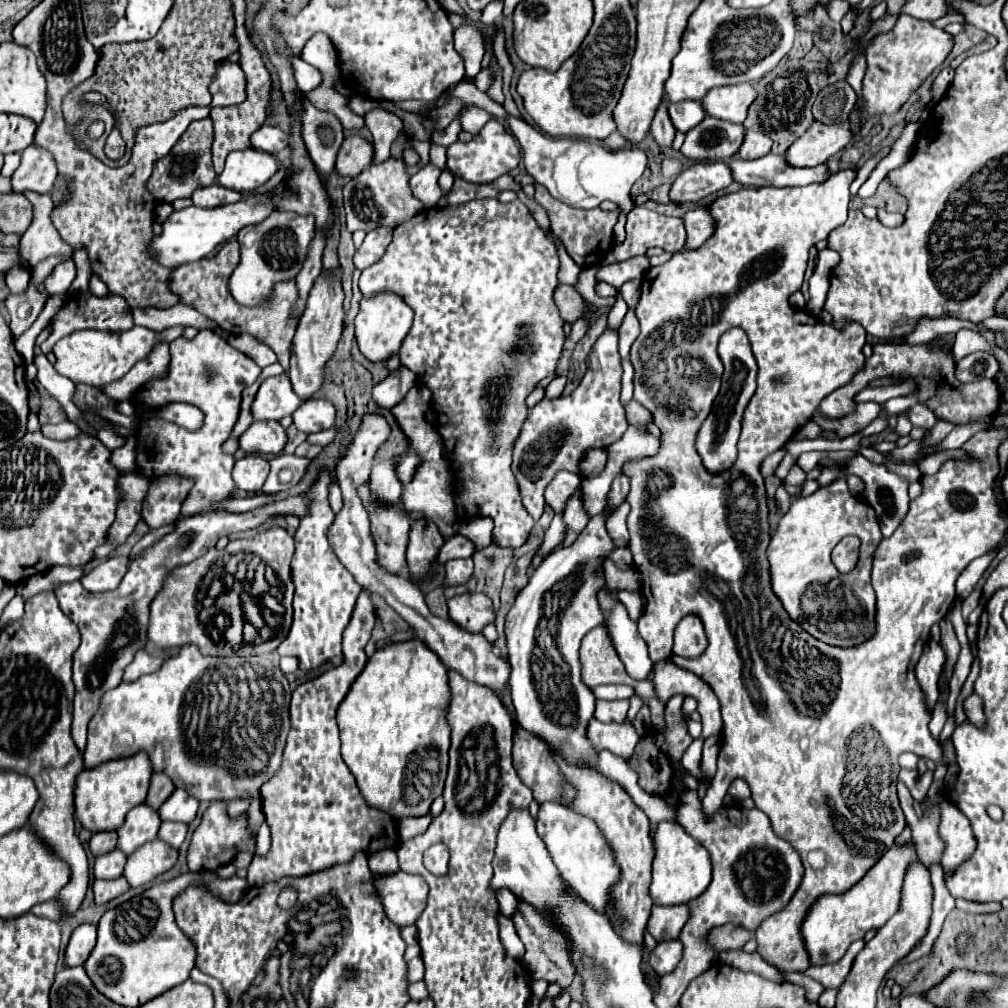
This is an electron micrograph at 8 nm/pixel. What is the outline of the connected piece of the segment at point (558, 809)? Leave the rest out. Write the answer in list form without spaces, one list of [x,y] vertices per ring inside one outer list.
[[[546,802],[540,806],[536,830],[568,886],[596,912],[604,914],[608,910],[608,904],[612,902],[612,886],[616,886],[616,882],[620,880],[620,866],[616,864],[614,850],[606,842],[596,822],[560,804]]]

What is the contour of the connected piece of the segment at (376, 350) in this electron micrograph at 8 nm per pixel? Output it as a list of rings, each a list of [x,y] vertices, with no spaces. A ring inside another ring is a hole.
[[[378,294],[376,298],[362,298],[360,312],[356,316],[356,342],[360,352],[370,362],[386,362],[392,354],[398,354],[410,326],[414,312],[396,298],[396,294]]]

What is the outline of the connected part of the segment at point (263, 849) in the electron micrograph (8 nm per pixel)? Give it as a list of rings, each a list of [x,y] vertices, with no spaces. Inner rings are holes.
[[[264,821],[256,837],[256,851],[255,854],[265,856],[271,847],[271,838],[268,825]]]

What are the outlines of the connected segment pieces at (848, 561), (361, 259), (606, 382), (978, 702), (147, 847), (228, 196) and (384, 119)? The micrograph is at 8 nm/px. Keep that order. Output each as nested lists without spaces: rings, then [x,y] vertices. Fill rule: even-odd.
[[[846,536],[835,546],[831,559],[840,574],[848,574],[856,568],[858,548],[860,548],[860,538],[856,536]]]
[[[380,228],[380,230],[368,232],[366,238],[364,238],[362,248],[354,254],[354,264],[356,264],[356,268],[358,268],[358,270],[364,270],[364,268],[376,264],[376,262],[384,256],[384,252],[386,252],[390,240],[392,240],[392,230]]]
[[[606,330],[594,344],[588,358],[588,372],[580,386],[568,398],[546,398],[538,402],[522,426],[520,438],[514,446],[512,470],[516,474],[522,500],[534,520],[540,520],[546,500],[544,490],[554,474],[568,470],[580,474],[580,462],[588,448],[608,448],[628,428],[624,408],[620,404],[622,364],[618,356],[618,332]]]
[[[970,694],[964,700],[964,712],[970,724],[974,724],[976,728],[984,728],[986,726],[986,716],[984,716],[984,704],[982,698],[978,694]]]
[[[158,838],[140,846],[128,856],[124,878],[132,888],[152,882],[156,876],[168,872],[178,860],[178,850],[160,842]]]
[[[214,182],[210,186],[204,186],[204,188],[196,190],[196,194],[192,194],[192,202],[200,208],[216,208],[216,206],[222,206],[222,204],[238,202],[240,198],[242,198],[240,192],[218,186],[218,182]]]
[[[380,108],[368,112],[364,118],[366,118],[366,126],[374,136],[374,146],[376,146],[374,162],[382,162],[390,156],[392,142],[404,132],[404,124],[396,114],[390,114]]]

